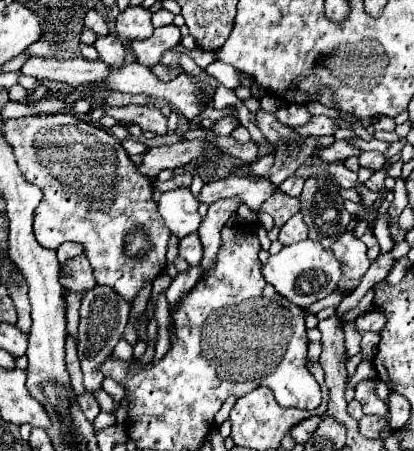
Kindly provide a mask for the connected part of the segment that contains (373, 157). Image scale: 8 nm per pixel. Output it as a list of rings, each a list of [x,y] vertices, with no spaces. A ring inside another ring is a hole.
[[[364,151],[358,157],[358,161],[360,161],[360,167],[368,167],[372,171],[378,171],[386,163],[386,157],[382,153],[378,153],[378,151]]]

